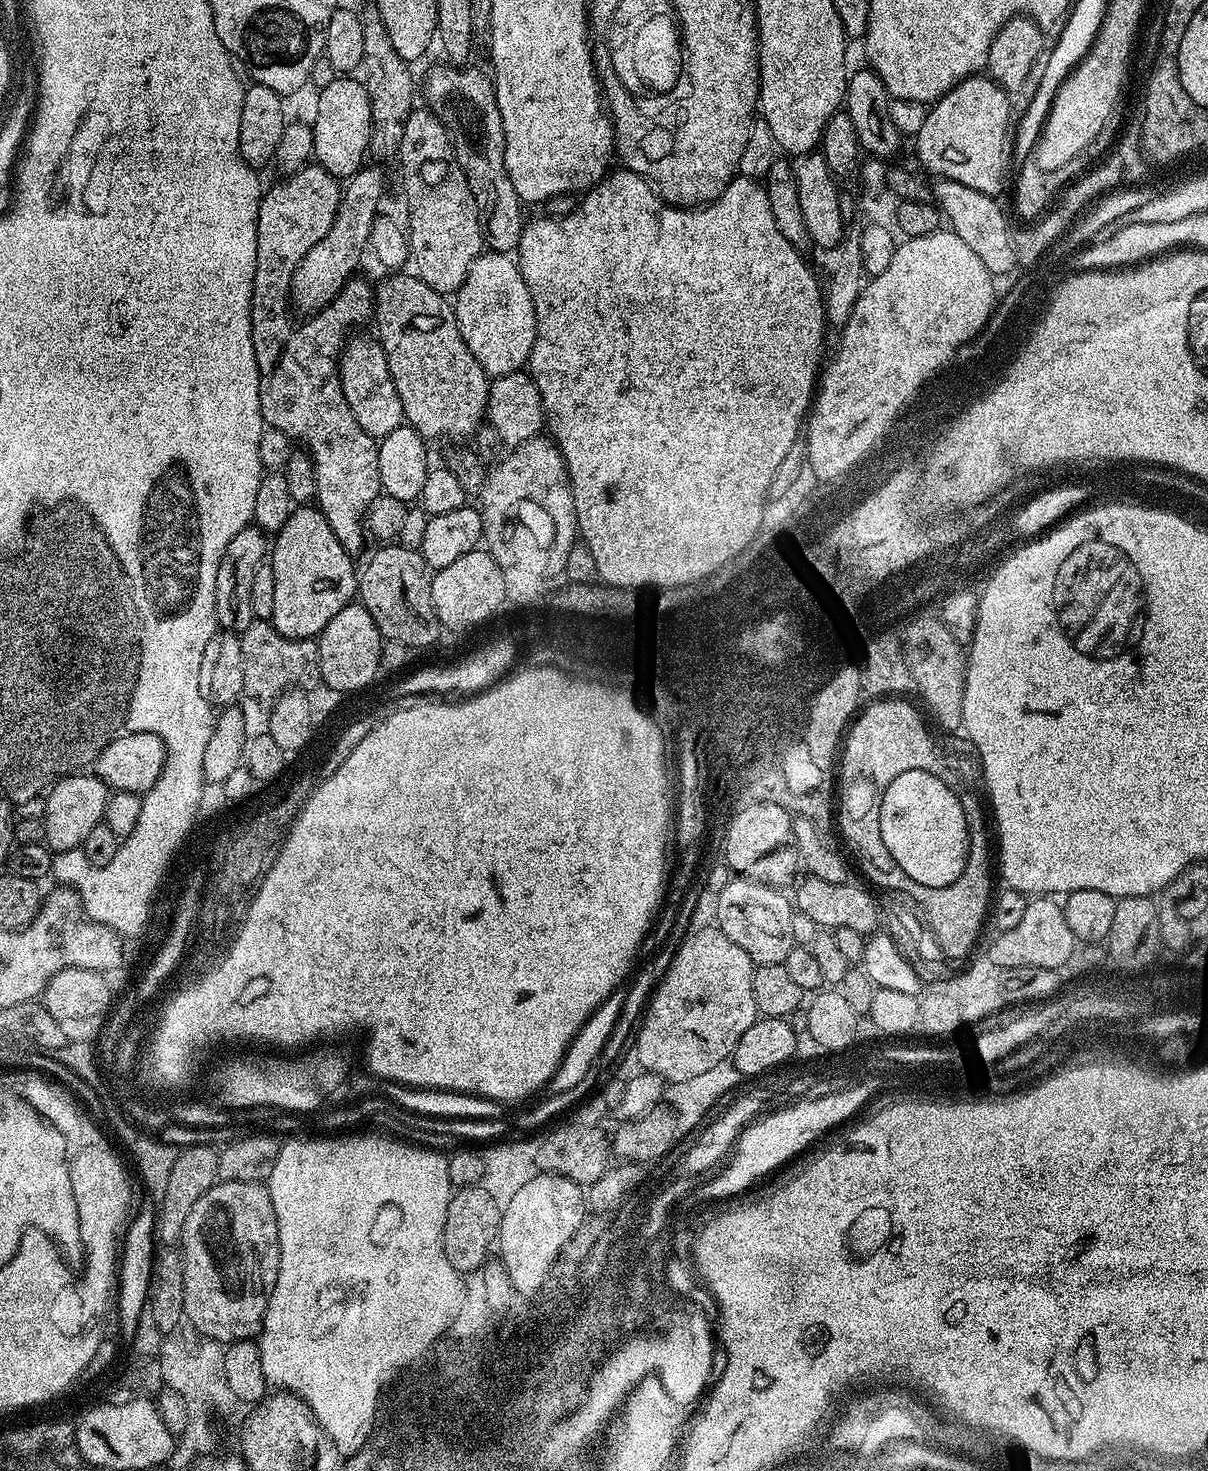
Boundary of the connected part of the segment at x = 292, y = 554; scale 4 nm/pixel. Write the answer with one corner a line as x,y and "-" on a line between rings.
315,506
297,507
279,532
275,533
270,544
270,563
274,570
274,614
270,623
291,640
310,640
319,637
320,631
347,604
353,603
358,596
358,568
352,565
353,557
344,549
342,542
334,538
330,522

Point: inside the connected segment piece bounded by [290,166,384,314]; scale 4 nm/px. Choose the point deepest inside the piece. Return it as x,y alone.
328,266

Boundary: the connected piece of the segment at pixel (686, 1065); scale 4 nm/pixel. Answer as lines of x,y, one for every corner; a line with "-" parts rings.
715,927
695,932
685,935
680,941
676,956
664,979
657,983
634,1036
636,1060
644,1067
641,1069
659,1076
661,1081
669,1085
687,1085
699,1081
699,1076
714,1071
723,1060
725,1063
738,1046
742,1034
746,1034
746,1030
750,1030
752,1023
758,1019
752,985
754,963
750,956

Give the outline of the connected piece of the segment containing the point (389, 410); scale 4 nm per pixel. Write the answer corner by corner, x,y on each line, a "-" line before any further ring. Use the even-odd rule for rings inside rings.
349,339
340,353
338,367
342,394
346,394
346,402
354,418
358,426
366,430
366,434
382,438
390,434
390,430
401,427
405,423
402,398
398,398
398,390
394,390
394,378
386,362
384,348
379,342
375,339

